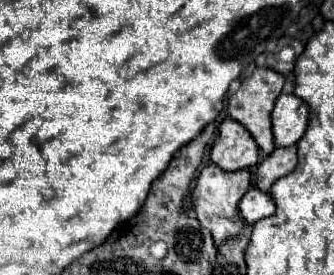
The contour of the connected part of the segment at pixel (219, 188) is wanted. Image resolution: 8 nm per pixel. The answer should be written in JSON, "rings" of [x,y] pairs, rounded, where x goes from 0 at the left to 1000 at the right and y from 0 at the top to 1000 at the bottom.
{"rings":[[[626,593],[602,615],[596,644],[590,644],[590,673],[572,702],[572,760],[584,767],[596,811],[632,840],[638,876],[656,891],[668,869],[680,862],[704,862],[704,855],[740,855],[751,847],[751,825],[734,818],[716,789],[716,724],[734,709],[734,695],[751,680],[751,651],[746,651],[746,622],[668,622],[656,615],[644,593]]]}

